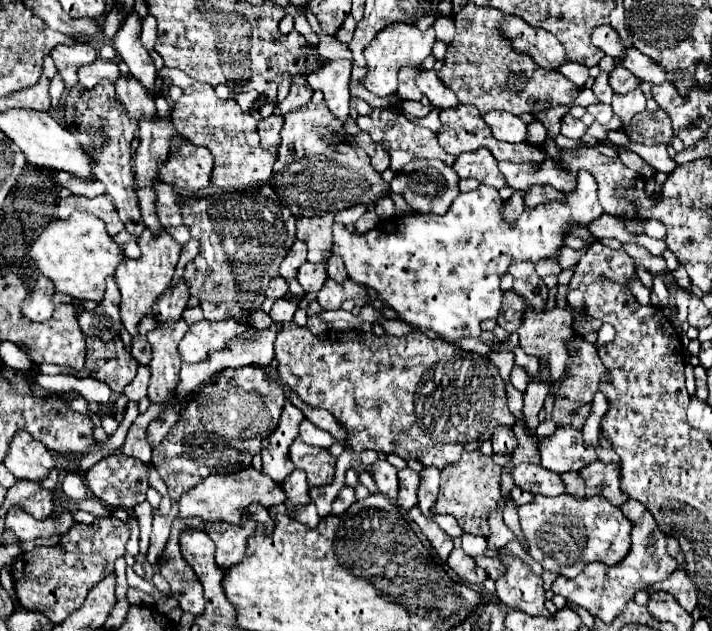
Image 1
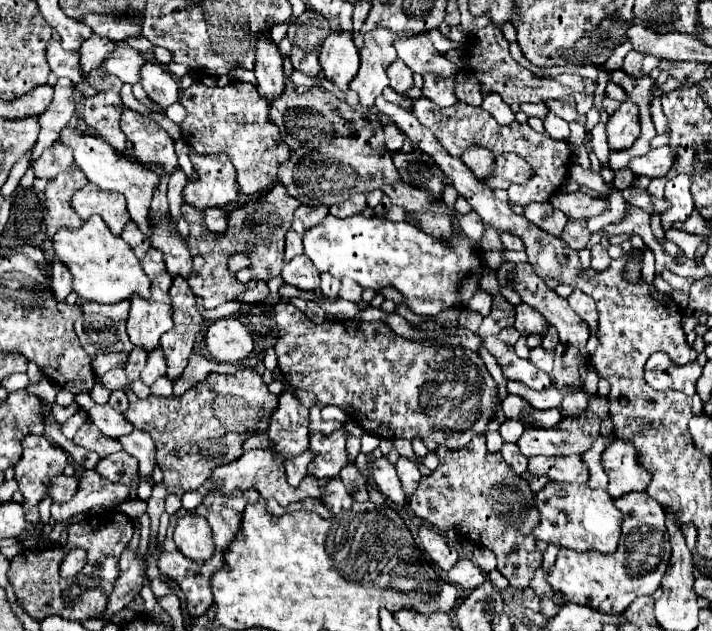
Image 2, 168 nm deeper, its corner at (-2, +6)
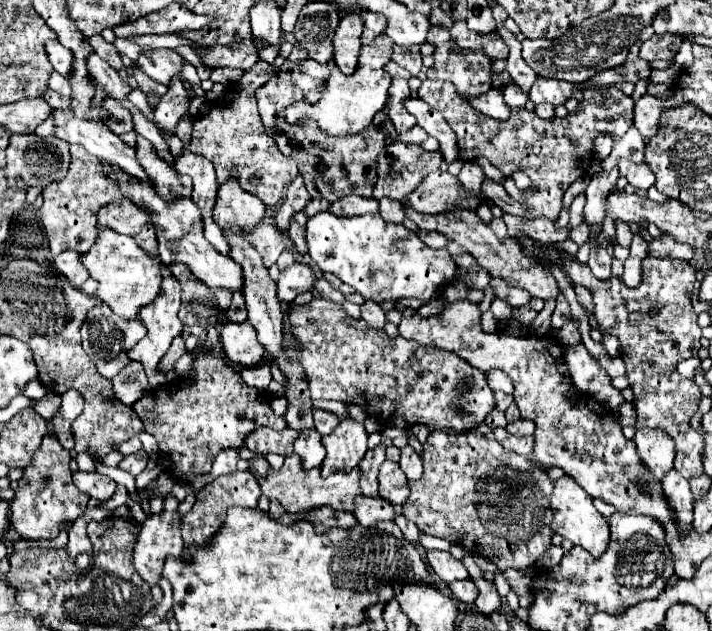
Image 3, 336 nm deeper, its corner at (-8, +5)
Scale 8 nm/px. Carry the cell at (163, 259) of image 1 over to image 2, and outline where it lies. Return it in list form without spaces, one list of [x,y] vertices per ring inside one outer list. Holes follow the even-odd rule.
[[[151,248],[145,258],[141,260],[143,270],[147,272],[147,276],[151,278],[151,296],[147,300],[141,298],[133,298],[131,300],[131,310],[129,310],[129,320],[127,320],[127,334],[133,346],[143,348],[145,352],[151,352],[159,346],[159,340],[165,332],[171,330],[173,320],[171,320],[171,298],[169,298],[169,288],[171,288],[171,276],[167,274],[167,268],[163,266],[163,254],[159,254],[159,250]]]

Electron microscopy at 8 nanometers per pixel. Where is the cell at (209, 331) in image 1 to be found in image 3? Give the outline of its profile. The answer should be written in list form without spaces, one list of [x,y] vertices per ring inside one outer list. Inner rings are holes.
[[[249,321],[225,323],[221,329],[221,345],[223,355],[243,367],[255,367],[267,355],[261,343],[257,343],[253,325]]]

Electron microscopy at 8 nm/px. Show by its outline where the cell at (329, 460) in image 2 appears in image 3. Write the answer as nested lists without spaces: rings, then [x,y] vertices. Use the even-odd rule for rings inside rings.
[[[351,417],[343,419],[343,421],[339,423],[339,427],[337,427],[331,435],[321,437],[323,447],[327,449],[327,455],[325,455],[323,465],[321,465],[321,477],[331,475],[333,471],[351,471],[351,469],[355,469],[357,463],[359,463],[359,461],[365,457],[365,453],[367,453],[367,437],[369,437],[369,435],[367,435],[365,427],[363,427],[361,423],[357,423],[355,419],[351,419]]]

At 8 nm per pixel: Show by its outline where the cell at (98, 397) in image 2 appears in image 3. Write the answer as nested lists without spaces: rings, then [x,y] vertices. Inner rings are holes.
[[[101,303],[101,305],[95,305],[89,311],[89,315],[87,315],[87,319],[85,319],[83,327],[81,327],[81,337],[83,337],[83,347],[85,347],[87,355],[93,359],[97,371],[105,379],[113,379],[125,365],[131,363],[127,351],[133,347],[133,343],[137,343],[145,335],[145,331],[147,329],[145,329],[145,325],[143,325],[143,321],[139,317],[135,317],[131,321],[121,319],[119,315],[113,313],[111,307]]]

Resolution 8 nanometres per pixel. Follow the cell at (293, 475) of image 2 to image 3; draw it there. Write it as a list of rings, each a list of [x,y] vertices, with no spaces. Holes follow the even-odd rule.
[[[301,431],[295,441],[295,453],[301,457],[301,467],[319,467],[325,459],[325,447],[321,445],[321,435],[317,431]]]

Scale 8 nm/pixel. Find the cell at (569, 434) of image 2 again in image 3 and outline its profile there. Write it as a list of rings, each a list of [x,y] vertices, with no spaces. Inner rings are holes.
[[[507,437],[503,443],[501,443],[505,449],[509,451],[515,451],[519,455],[531,455],[533,453],[533,445],[535,445],[535,439],[533,437]]]

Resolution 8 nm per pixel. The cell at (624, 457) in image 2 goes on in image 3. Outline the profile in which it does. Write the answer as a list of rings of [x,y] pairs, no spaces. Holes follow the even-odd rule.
[[[639,429],[633,437],[633,443],[637,445],[637,455],[641,463],[649,473],[653,473],[657,481],[661,481],[673,469],[673,439],[669,439],[669,435],[665,435],[663,431]]]

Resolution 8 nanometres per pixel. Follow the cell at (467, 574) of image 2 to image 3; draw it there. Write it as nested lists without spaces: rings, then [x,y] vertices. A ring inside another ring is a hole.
[[[471,577],[449,583],[449,589],[451,589],[453,595],[455,595],[457,599],[461,599],[463,603],[473,603],[473,599],[477,597],[477,585],[473,583]]]

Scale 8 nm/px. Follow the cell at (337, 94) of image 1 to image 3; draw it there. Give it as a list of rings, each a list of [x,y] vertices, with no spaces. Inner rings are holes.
[[[359,13],[343,15],[343,19],[339,21],[335,29],[333,61],[339,67],[339,71],[343,71],[345,75],[353,75],[353,71],[357,69],[357,59],[359,59],[359,49],[361,49],[361,41],[359,41],[361,31],[363,31],[363,23],[361,23]]]

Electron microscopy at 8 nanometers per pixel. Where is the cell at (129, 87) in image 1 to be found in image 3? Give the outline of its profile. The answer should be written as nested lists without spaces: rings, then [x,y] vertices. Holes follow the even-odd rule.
[[[137,135],[135,151],[137,151],[137,159],[139,159],[141,167],[147,171],[155,191],[163,199],[169,199],[169,195],[185,195],[185,197],[191,195],[191,189],[193,189],[191,177],[177,173],[169,161],[159,157],[155,147],[145,137]]]

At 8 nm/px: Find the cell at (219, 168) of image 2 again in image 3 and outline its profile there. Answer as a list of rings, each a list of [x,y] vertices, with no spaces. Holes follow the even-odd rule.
[[[229,177],[219,187],[219,197],[213,207],[213,219],[219,227],[245,229],[257,225],[265,215],[265,203],[259,197],[249,195],[241,189],[237,177]]]

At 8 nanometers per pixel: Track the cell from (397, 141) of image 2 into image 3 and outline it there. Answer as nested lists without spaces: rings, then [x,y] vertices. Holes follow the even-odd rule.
[[[415,125],[415,127],[411,127],[409,131],[405,131],[403,135],[399,135],[399,141],[417,143],[417,145],[421,145],[425,139],[427,139],[427,135],[425,135],[425,131],[423,131],[419,125]]]

